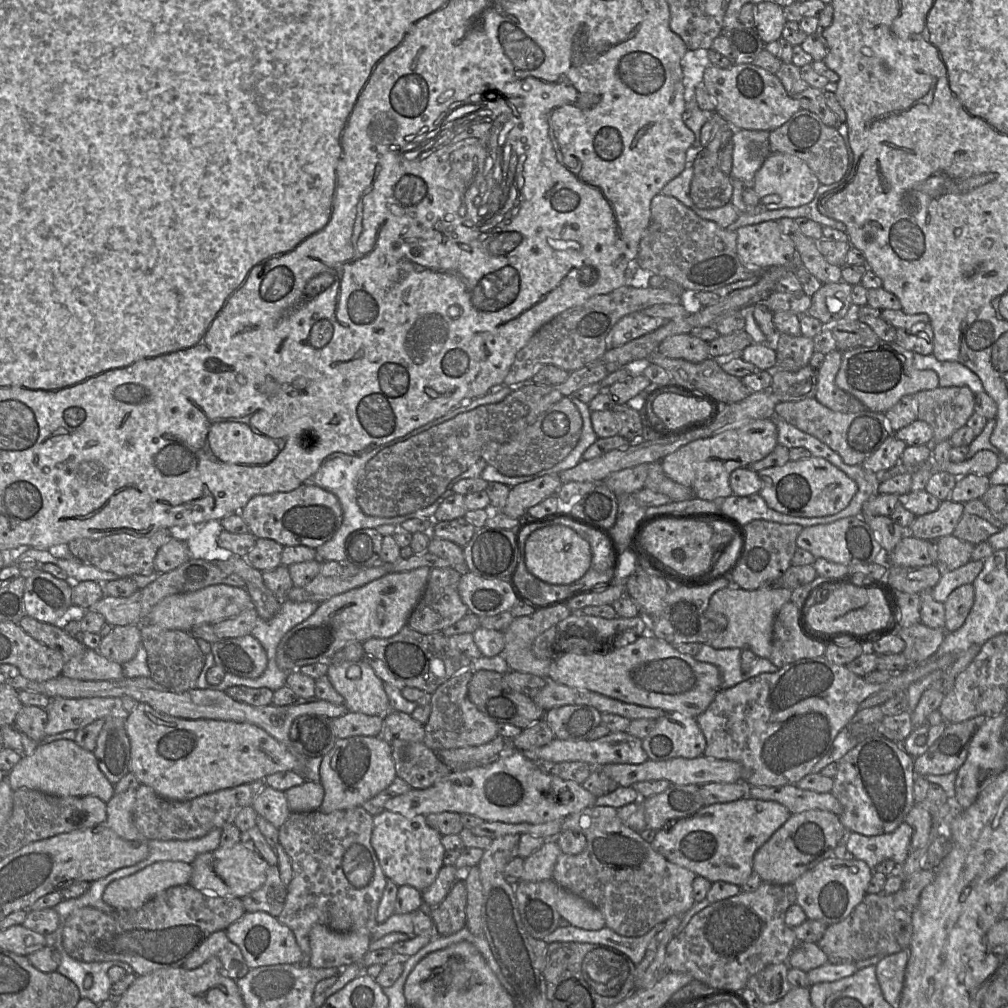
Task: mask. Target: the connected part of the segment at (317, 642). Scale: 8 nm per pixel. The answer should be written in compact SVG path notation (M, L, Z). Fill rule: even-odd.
M420 567L405 572L389 572L358 588L335 595L319 604L316 611L289 630L276 650L276 662L287 672L330 659L349 642L370 638L389 638L405 625L421 599L431 568Z

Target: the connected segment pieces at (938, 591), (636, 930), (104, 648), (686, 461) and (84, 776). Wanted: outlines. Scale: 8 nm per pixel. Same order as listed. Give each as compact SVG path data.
M970 560L951 571L943 571L938 583L931 589L933 598L944 603L950 593L964 584L973 584L983 569L983 561Z
M593 806L564 818L560 831L581 831L587 840L585 849L576 855L561 853L556 861L552 879L562 888L596 907L605 919L605 926L619 935L638 937L655 925L674 915L684 915L694 905L692 884L696 874L668 861L656 852L639 833L623 824L617 809L611 806Z
M139 624L114 626L109 634L102 637L96 652L123 665L135 657L140 645Z
M754 420L740 428L692 441L664 457L661 464L664 473L673 481L691 488L696 497L713 501L733 494L729 483L729 476L733 470L762 460L777 444L777 428L774 421Z
M69 739L38 743L31 755L21 757L8 772L8 779L12 791L25 787L58 797L95 796L105 803L115 794L114 785L100 771L93 752Z

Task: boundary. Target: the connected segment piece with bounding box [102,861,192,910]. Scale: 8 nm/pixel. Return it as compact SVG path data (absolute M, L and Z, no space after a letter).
M158 861L110 882L102 899L114 910L137 909L167 888L189 883L191 873L191 864L182 861Z

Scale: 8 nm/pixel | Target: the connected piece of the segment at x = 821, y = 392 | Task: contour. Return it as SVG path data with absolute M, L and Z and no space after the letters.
M834 350L825 355L817 370L815 399L825 407L842 413L853 413L867 409L857 398L840 389L835 378L841 365L842 353Z

